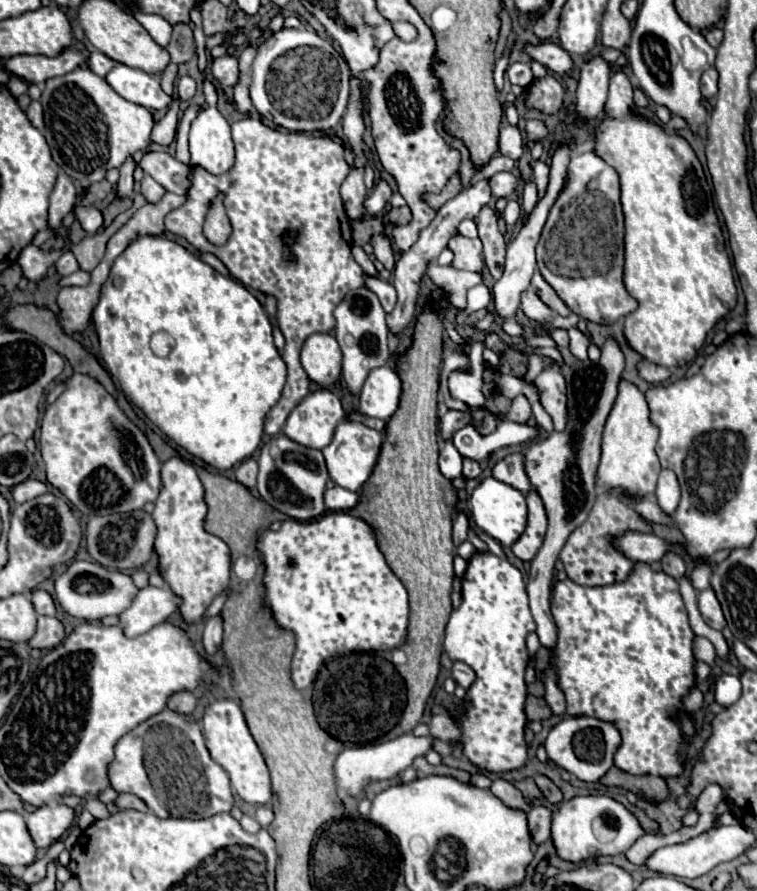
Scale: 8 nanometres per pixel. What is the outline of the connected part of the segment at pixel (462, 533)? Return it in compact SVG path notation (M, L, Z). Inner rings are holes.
M465 514L455 516L455 518L453 518L453 544L455 544L455 546L461 546L461 544L467 540L467 530L469 530L467 516L465 516Z

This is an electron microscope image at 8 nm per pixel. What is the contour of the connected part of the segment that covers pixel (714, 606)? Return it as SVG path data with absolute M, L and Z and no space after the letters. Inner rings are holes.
M711 588L699 592L699 612L701 612L703 620L705 620L711 628L723 630L723 628L727 626L725 616L723 616L723 612L721 612L721 604L719 604L719 600L717 600L717 596L713 594Z

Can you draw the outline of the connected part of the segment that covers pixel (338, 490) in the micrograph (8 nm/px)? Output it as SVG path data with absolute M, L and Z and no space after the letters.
M333 486L333 488L325 490L325 506L327 506L327 510L335 510L335 512L349 510L357 502L359 502L359 494L357 492L345 490L341 486Z

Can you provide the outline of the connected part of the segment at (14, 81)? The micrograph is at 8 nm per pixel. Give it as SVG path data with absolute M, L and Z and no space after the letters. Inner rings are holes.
M11 76L11 80L9 80L9 92L11 92L15 98L21 96L21 94L25 94L27 88L29 88L29 84L27 84L25 80L21 80L21 78L17 78L17 76Z

